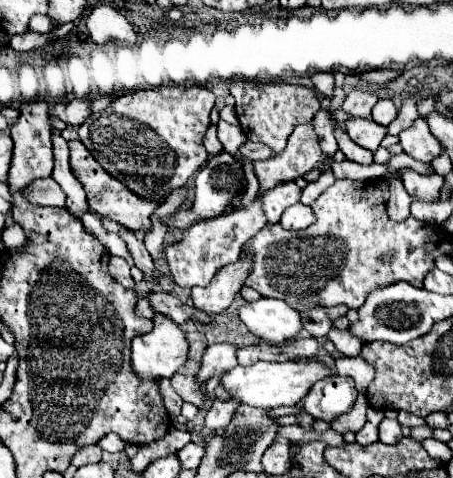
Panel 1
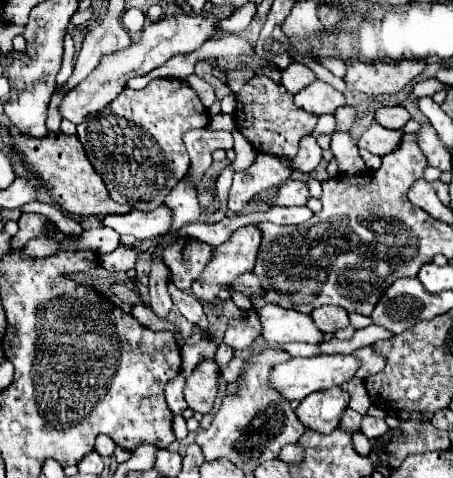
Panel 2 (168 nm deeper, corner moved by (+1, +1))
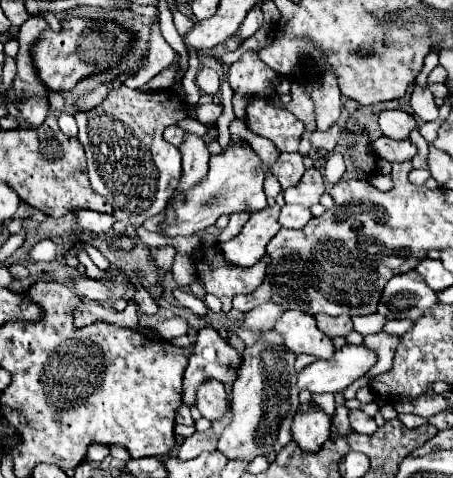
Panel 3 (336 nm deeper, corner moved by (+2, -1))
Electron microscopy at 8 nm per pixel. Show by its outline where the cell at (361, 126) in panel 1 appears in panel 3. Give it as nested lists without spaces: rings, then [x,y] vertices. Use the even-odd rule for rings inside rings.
[[[385,136],[373,140],[373,150],[379,158],[387,162],[405,162],[417,154],[417,148],[411,140],[391,140]]]

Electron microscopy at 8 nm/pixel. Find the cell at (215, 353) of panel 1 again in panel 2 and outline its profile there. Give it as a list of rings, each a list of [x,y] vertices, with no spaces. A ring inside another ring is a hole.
[[[254,312],[254,316],[230,320],[224,342],[234,350],[246,350],[258,336],[260,336],[260,324],[258,324],[258,314]]]

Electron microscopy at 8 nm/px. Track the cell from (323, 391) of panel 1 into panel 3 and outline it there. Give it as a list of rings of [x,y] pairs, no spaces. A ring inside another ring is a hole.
[[[313,406],[307,412],[297,412],[291,424],[291,432],[293,440],[303,450],[319,450],[331,436],[331,416],[319,406]]]

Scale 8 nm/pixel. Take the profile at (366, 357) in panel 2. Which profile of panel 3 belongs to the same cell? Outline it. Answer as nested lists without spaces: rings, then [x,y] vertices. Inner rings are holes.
[[[377,332],[377,334],[365,336],[363,346],[369,348],[369,350],[373,350],[377,354],[377,364],[365,374],[367,378],[373,378],[373,376],[377,376],[377,374],[381,374],[381,372],[385,372],[385,370],[391,368],[397,342],[399,342],[397,336],[389,336],[385,332]]]

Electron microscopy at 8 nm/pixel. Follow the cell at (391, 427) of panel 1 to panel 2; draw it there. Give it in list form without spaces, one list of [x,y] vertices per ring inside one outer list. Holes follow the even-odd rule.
[[[364,416],[362,422],[360,422],[360,432],[362,432],[366,438],[370,438],[370,440],[374,440],[374,438],[378,438],[378,436],[384,436],[388,430],[390,430],[390,428],[386,426],[384,420],[378,420],[378,418],[372,418],[372,416]]]

